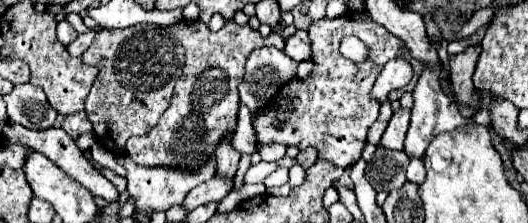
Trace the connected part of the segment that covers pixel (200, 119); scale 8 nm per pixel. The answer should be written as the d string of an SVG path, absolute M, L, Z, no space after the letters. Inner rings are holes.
M201 20L179 22L166 27L170 34L185 46L185 68L183 76L175 84L171 106L161 116L159 124L147 136L133 136L127 140L127 156L141 166L199 166L215 152L215 144L223 134L235 130L239 110L239 80L245 74L245 62L255 48L274 46L284 49L285 39L272 32L261 38L259 32L251 30L249 24L237 26L233 20L225 22L219 32L211 32Z

